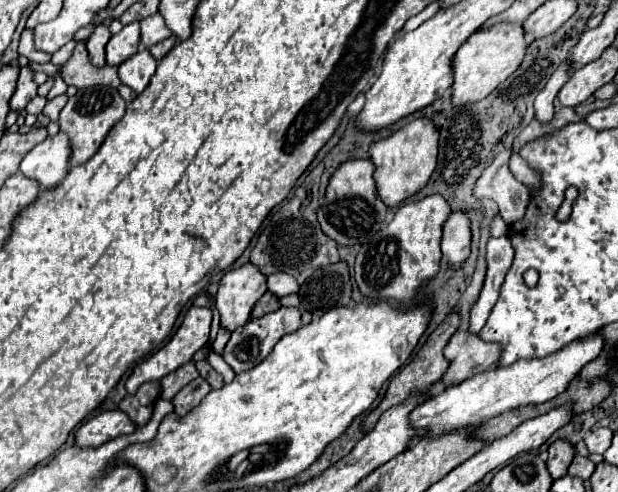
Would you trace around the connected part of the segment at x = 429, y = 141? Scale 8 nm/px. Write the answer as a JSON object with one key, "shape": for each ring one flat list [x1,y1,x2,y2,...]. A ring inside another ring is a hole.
{"shape":[[413,119,409,125,395,131,391,137,381,139,375,145,371,145,371,149,369,149,371,161,377,167,375,169,377,191,379,191,381,201,387,207,401,205,405,199,413,197,427,185,427,181,433,173,433,167,437,163,437,141,439,141,439,135,431,121]]}

